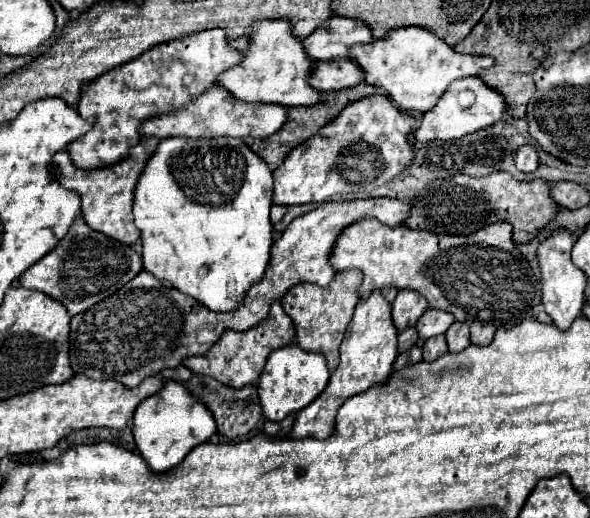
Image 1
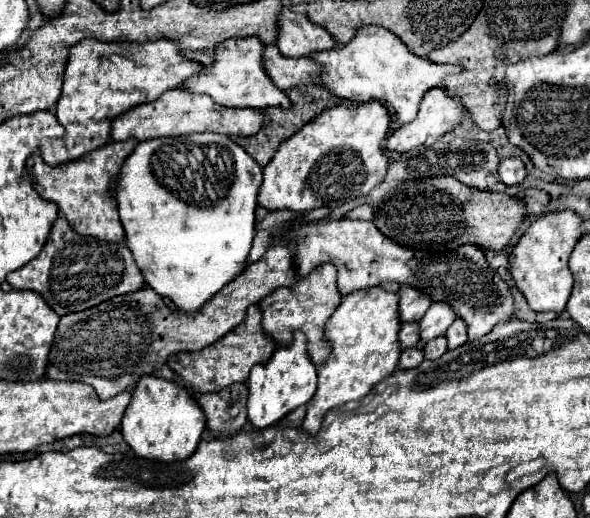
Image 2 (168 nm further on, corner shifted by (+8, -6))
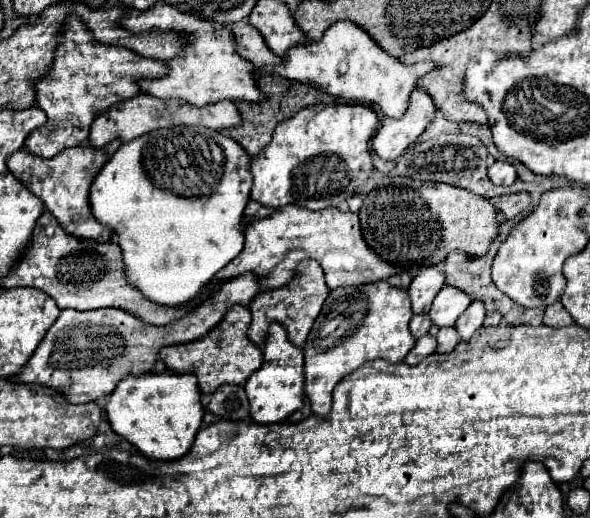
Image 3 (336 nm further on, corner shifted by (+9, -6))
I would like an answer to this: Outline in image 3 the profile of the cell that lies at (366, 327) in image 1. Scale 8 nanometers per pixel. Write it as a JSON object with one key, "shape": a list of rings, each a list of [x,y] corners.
{"shape":[[[386,281],[362,285],[358,289],[330,291],[304,345],[306,395],[312,405],[312,413],[326,417],[332,409],[334,387],[364,363],[374,359],[390,363],[404,361],[408,351],[414,347],[414,337],[408,329],[410,319],[412,309],[406,289],[392,287]]]}

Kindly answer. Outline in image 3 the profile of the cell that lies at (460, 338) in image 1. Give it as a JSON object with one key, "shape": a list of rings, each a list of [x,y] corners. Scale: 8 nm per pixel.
{"shape":[[[472,301],[470,307],[458,317],[454,329],[458,331],[460,339],[462,341],[468,341],[480,327],[482,327],[482,321],[486,317],[486,309],[484,309],[484,303],[482,301]]]}

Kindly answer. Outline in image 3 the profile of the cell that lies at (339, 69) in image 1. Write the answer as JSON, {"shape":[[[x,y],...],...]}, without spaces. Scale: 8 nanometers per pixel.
{"shape":[[[248,19],[234,23],[232,31],[234,31],[234,37],[238,41],[238,53],[246,61],[250,61],[256,69],[262,69],[266,65],[278,65],[284,61],[284,57],[278,57],[268,49],[262,35],[254,27],[248,25]]]}

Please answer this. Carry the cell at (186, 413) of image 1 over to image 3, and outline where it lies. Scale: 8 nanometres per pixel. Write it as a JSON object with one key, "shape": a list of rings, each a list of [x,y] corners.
{"shape":[[[190,373],[130,375],[118,383],[118,389],[114,389],[110,401],[106,403],[106,417],[112,429],[138,447],[146,457],[160,461],[172,461],[188,453],[202,425],[202,415],[200,389]]]}

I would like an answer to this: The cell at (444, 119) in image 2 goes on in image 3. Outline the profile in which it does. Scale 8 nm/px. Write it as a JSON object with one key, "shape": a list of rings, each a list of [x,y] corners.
{"shape":[[[416,89],[410,95],[408,111],[402,119],[384,119],[380,129],[372,139],[372,149],[376,149],[378,157],[384,161],[394,161],[400,157],[432,123],[436,113],[436,105],[432,97],[424,89]]]}

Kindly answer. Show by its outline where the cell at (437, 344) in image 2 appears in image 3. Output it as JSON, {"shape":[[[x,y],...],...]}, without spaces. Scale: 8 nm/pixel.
{"shape":[[[444,327],[438,331],[438,347],[436,347],[436,353],[450,353],[458,343],[460,343],[460,337],[456,333],[454,327]]]}

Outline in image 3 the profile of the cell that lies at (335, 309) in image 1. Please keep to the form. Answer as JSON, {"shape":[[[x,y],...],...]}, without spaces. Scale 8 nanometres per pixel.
{"shape":[[[302,261],[302,265],[298,265],[298,273],[296,273],[294,281],[290,281],[288,285],[278,287],[278,289],[262,291],[258,297],[254,297],[254,301],[250,303],[252,325],[248,329],[248,339],[262,347],[268,339],[268,325],[282,323],[288,329],[290,341],[296,347],[304,347],[304,341],[306,341],[316,317],[320,315],[328,293],[330,293],[330,289],[324,281],[324,269],[318,265],[318,261]]]}

